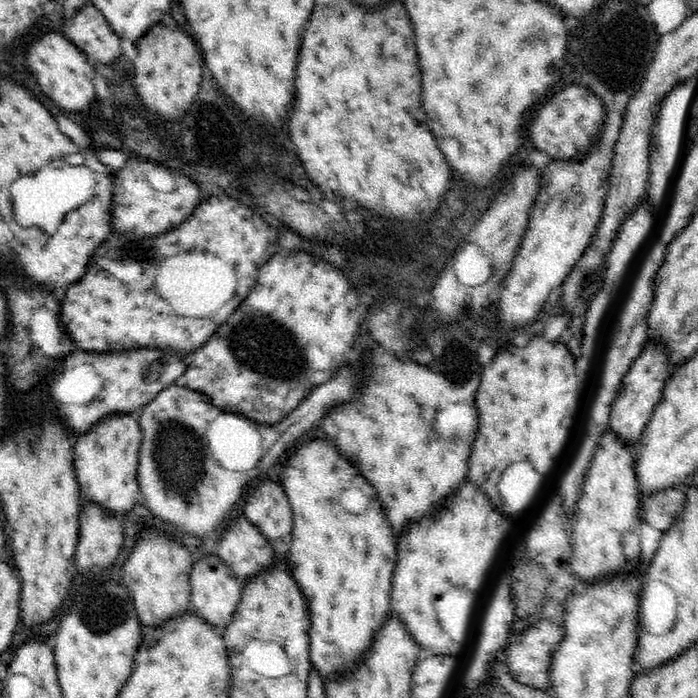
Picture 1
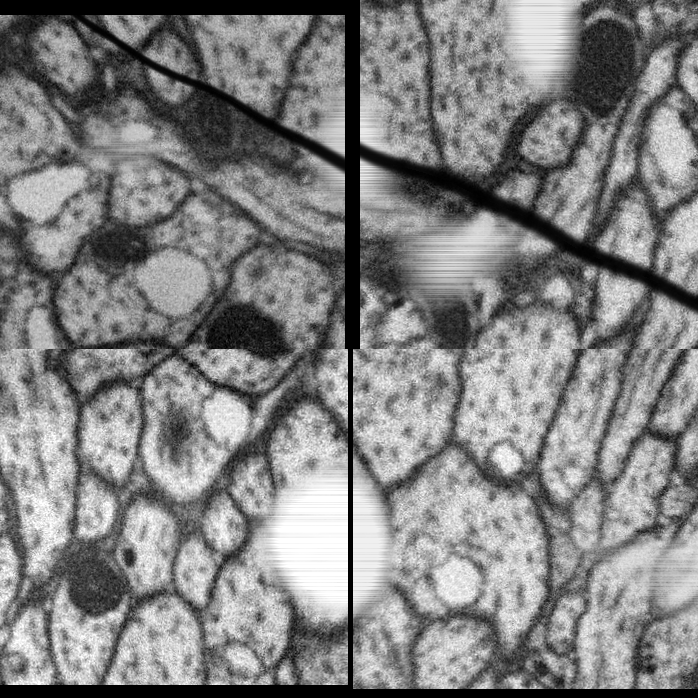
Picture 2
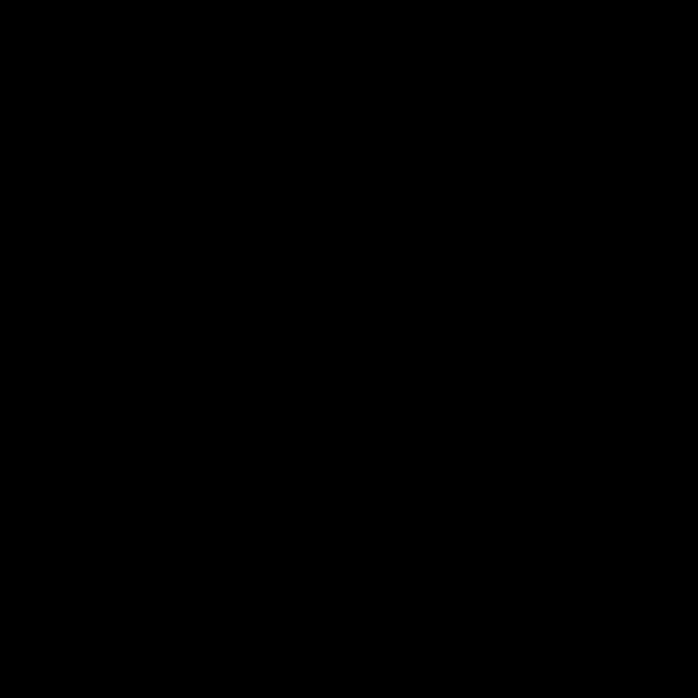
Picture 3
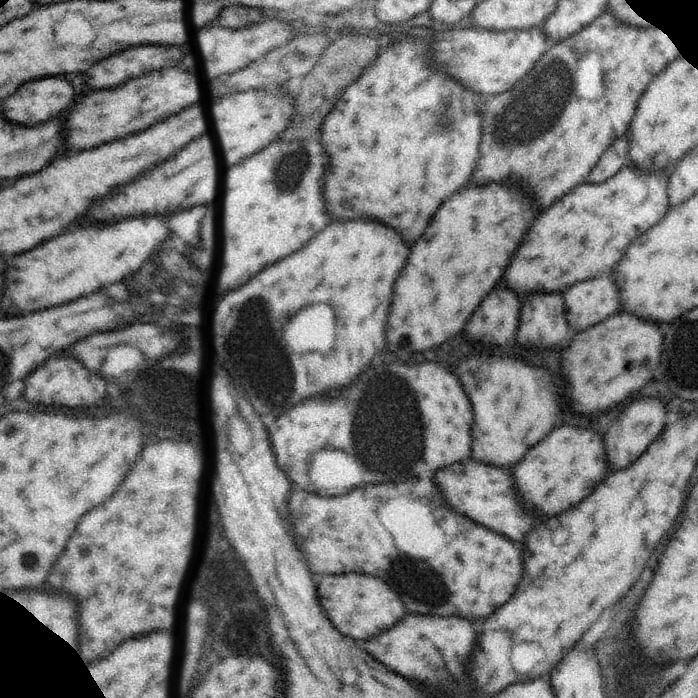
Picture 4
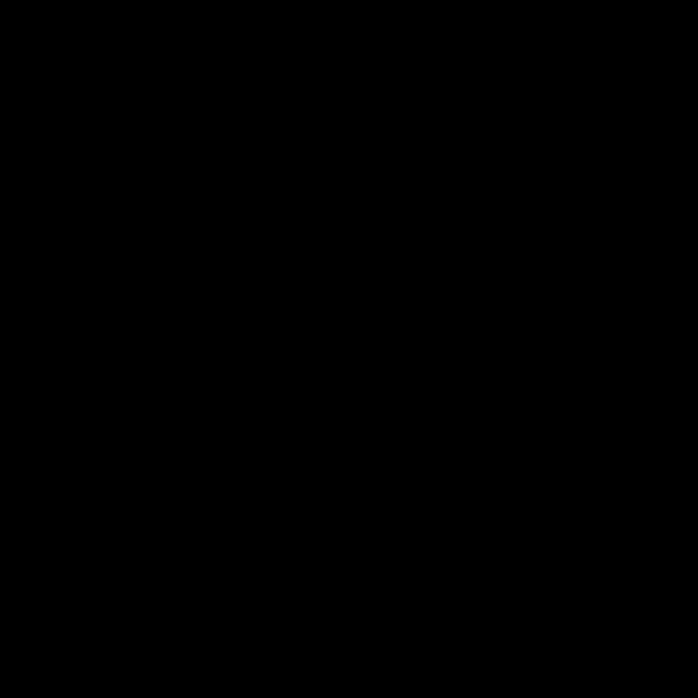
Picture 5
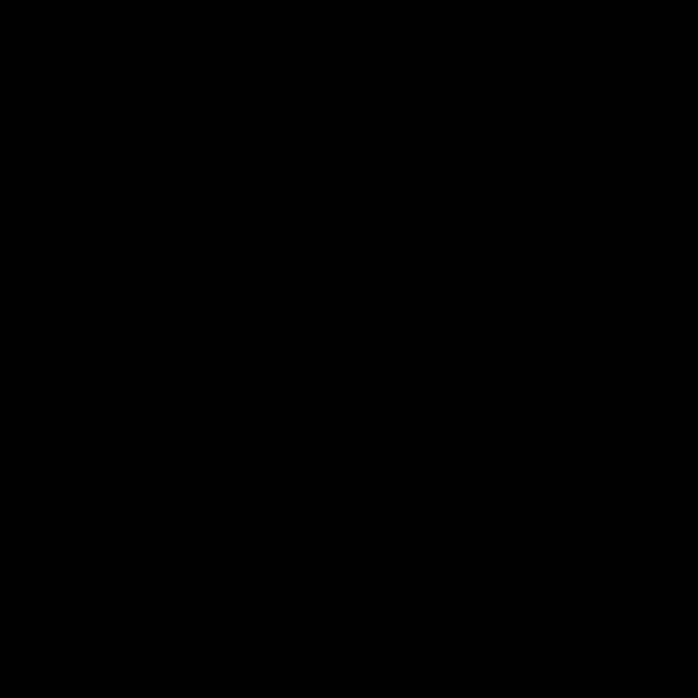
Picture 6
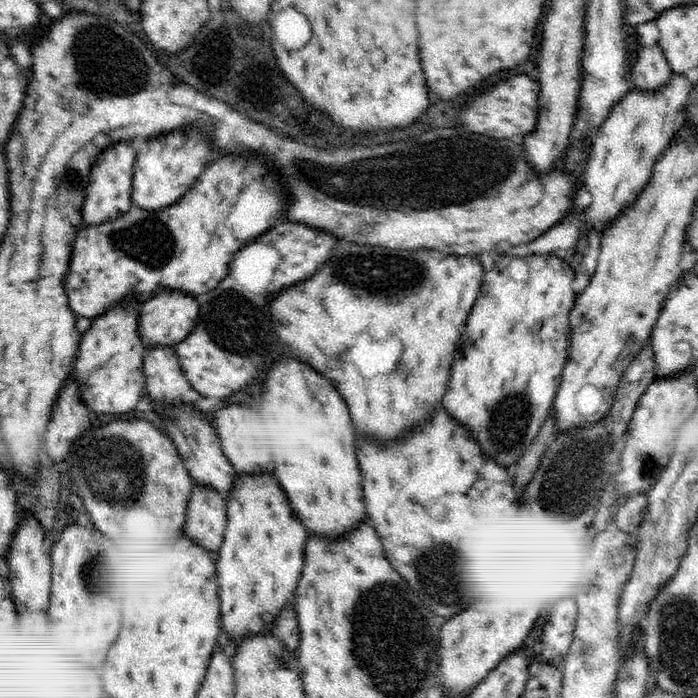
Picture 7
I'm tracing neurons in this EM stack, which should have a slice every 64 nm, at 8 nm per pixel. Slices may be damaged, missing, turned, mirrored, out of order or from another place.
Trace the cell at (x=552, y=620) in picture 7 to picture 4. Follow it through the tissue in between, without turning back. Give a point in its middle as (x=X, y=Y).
(x=399, y=1)

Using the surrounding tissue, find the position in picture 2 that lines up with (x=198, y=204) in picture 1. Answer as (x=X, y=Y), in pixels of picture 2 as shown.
(x=183, y=202)

